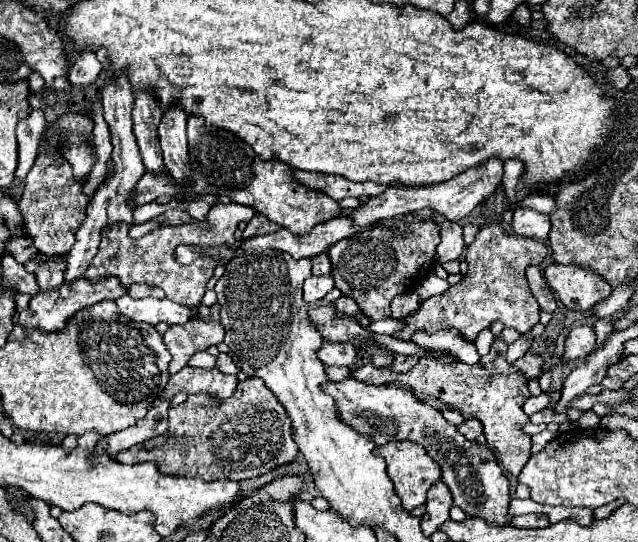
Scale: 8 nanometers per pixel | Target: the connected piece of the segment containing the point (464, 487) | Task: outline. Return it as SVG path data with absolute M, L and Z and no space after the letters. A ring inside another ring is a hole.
M350 376L342 382L326 382L322 388L336 400L344 422L354 430L368 434L378 446L396 440L410 440L424 446L426 452L440 464L442 480L450 488L454 504L460 506L468 516L478 516L492 524L510 524L510 516L506 516L510 504L508 480L494 452L478 442L466 440L438 410L422 404L406 388L368 386Z

